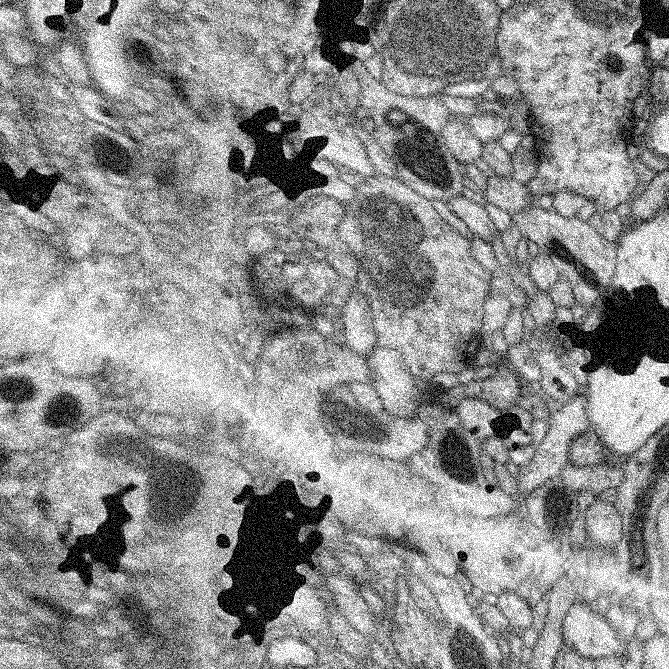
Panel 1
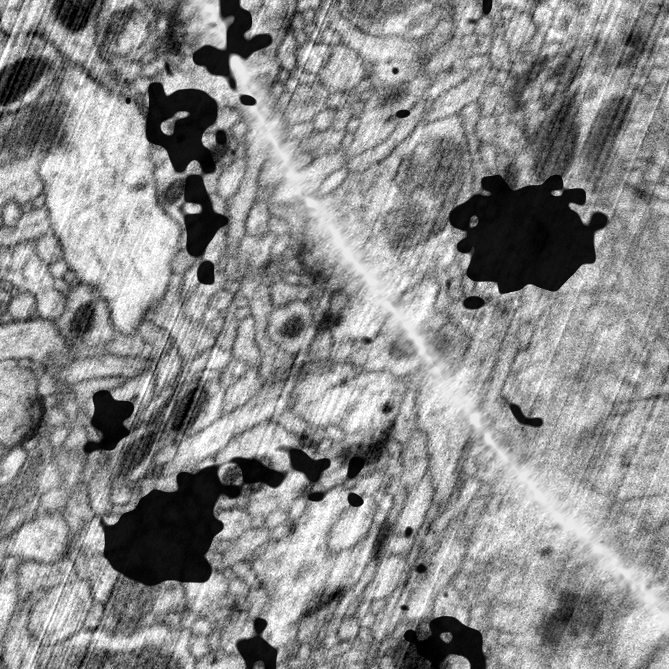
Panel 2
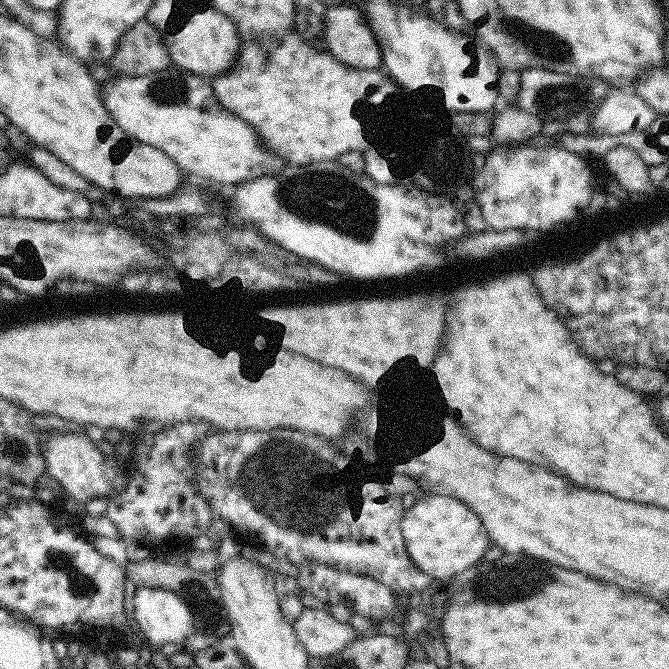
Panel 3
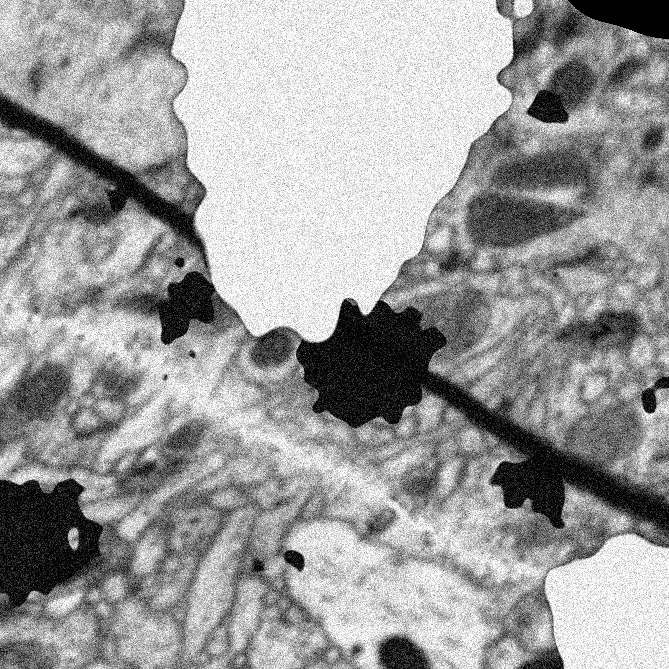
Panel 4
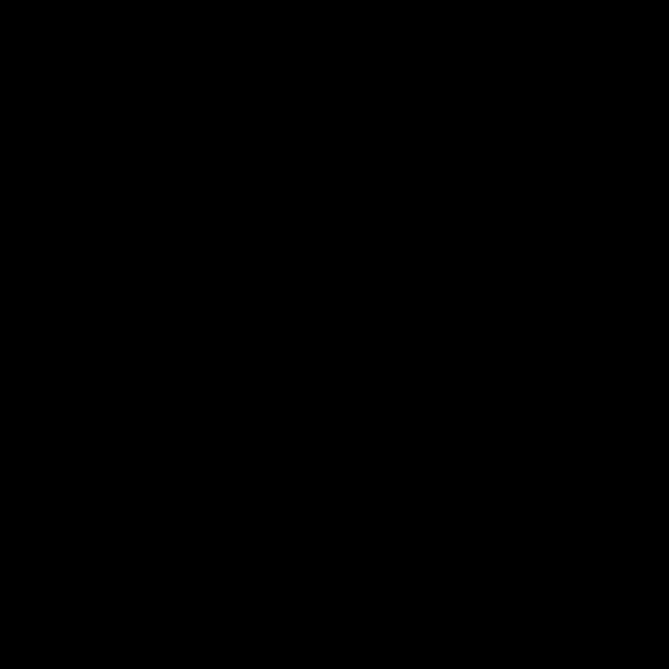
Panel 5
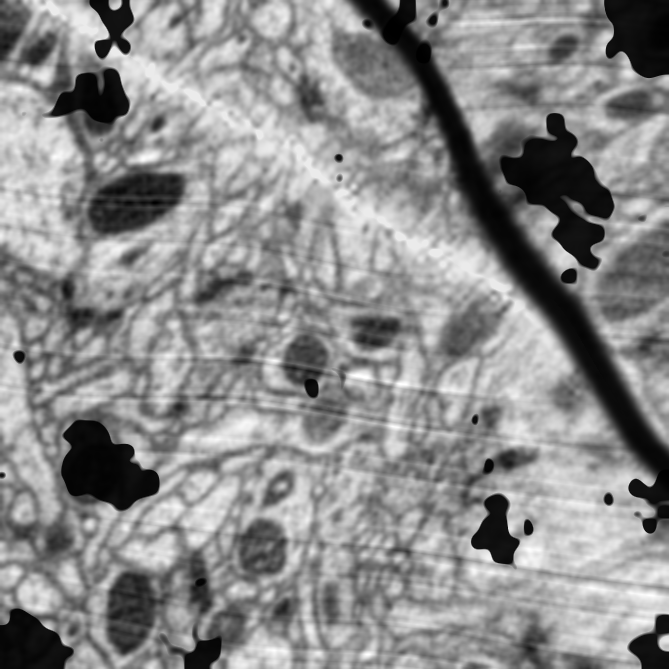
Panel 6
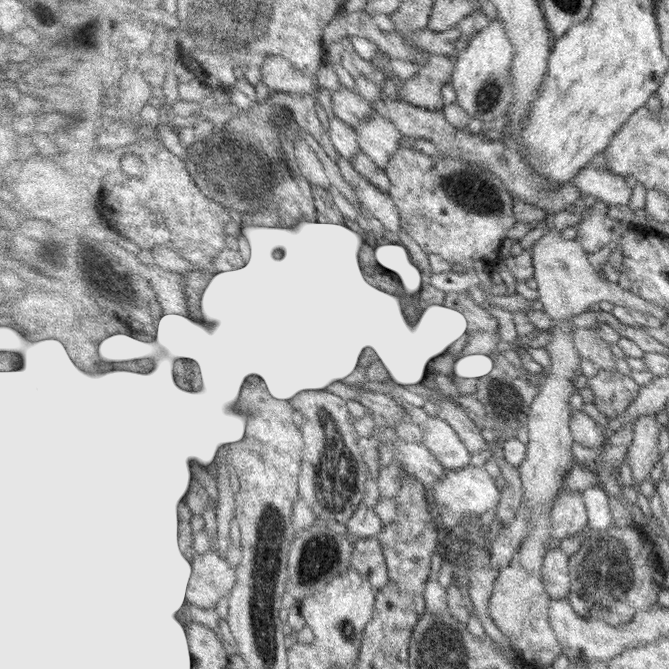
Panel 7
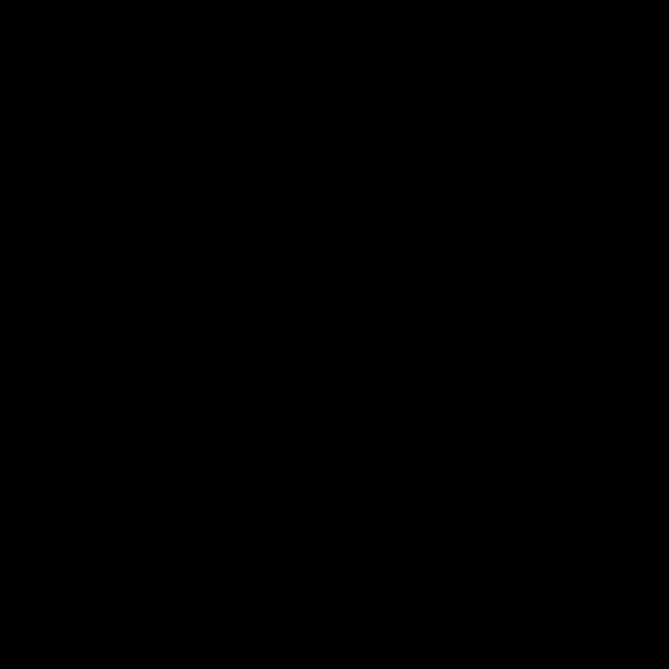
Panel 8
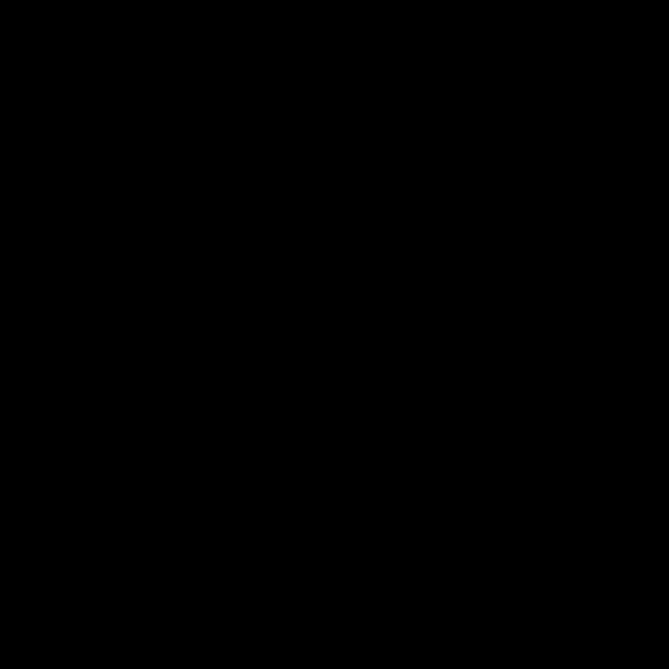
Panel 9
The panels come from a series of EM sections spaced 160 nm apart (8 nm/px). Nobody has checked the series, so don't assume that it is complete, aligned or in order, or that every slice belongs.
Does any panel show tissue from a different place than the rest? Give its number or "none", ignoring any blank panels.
3

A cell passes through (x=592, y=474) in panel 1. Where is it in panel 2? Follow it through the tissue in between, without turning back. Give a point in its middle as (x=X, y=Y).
(x=108, y=365)

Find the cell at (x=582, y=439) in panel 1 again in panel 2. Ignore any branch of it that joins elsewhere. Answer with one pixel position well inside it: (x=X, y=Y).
(x=148, y=342)

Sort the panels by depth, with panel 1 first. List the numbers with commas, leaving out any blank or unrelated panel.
1, 2, 4, 6, 7

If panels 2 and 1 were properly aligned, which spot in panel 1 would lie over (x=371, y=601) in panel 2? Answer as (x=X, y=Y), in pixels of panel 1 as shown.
(x=388, y=667)

